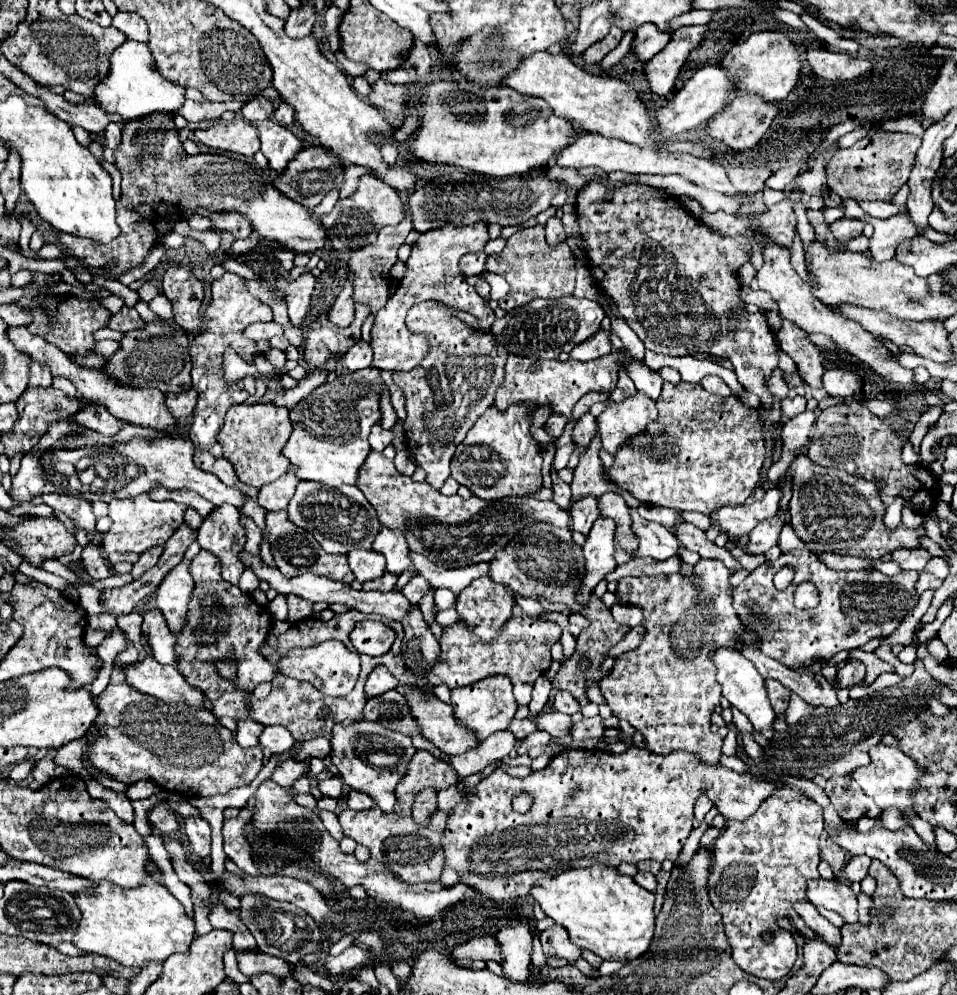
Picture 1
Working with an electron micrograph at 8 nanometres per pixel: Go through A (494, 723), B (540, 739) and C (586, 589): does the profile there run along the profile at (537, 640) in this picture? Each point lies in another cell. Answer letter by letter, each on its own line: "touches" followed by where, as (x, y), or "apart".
A: touches (493, 676)
B: apart
C: apart

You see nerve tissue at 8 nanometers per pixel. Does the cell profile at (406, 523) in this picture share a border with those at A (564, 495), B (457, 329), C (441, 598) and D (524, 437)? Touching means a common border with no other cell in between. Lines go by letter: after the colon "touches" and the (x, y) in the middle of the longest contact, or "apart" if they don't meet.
A: touches (557, 504)
B: touches (431, 486)
C: apart
D: touches (498, 499)

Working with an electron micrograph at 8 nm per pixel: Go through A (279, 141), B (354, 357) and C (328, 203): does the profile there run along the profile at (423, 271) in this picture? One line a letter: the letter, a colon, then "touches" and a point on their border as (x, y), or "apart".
A: apart
B: touches (372, 354)
C: apart

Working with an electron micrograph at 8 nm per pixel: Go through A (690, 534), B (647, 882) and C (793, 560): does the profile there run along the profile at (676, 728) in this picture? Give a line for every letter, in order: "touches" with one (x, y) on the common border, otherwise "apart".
A: touches (721, 561)
B: apart
C: touches (753, 631)

